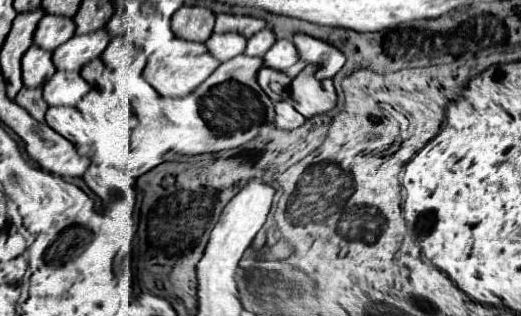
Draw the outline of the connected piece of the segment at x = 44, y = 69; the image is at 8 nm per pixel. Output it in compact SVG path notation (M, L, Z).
M31 46L21 58L21 76L27 88L43 86L53 74L55 66L51 62L51 52L41 50L39 46Z

